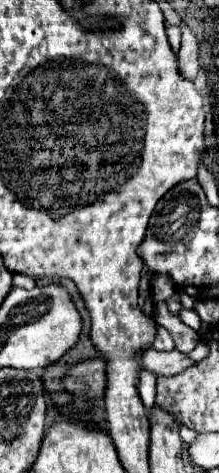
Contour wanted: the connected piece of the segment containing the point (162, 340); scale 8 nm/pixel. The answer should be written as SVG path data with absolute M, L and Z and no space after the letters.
M159 326L159 330L157 330L157 338L153 342L153 348L155 350L173 350L175 348L173 338L169 336L169 332L163 326Z

